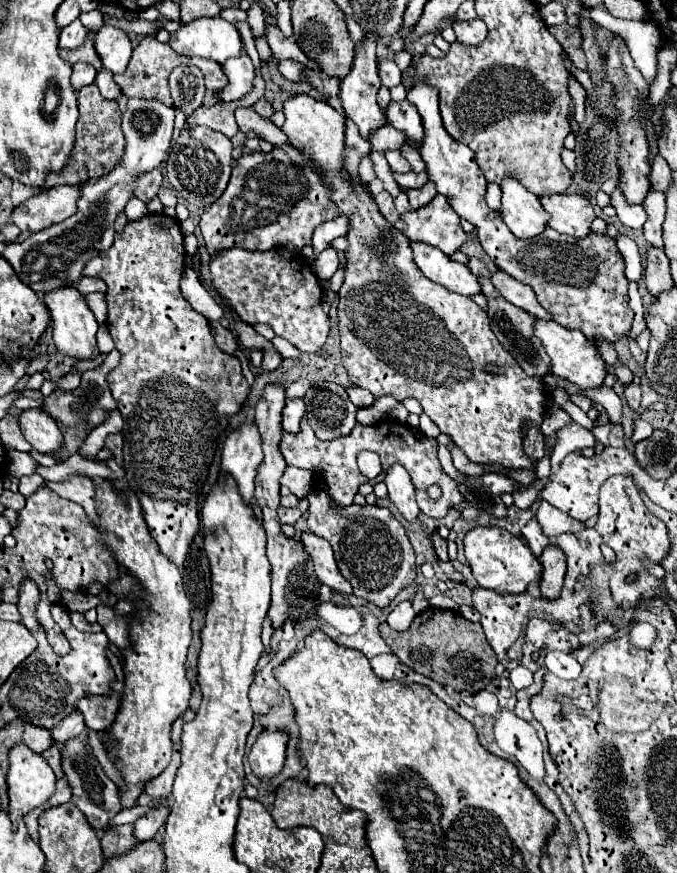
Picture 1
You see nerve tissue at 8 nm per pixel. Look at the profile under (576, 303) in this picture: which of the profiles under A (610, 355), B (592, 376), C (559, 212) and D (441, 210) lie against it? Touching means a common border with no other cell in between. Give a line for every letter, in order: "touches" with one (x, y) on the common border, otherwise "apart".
A: touches (606, 341)
B: touches (576, 329)
C: touches (568, 234)
D: touches (450, 203)

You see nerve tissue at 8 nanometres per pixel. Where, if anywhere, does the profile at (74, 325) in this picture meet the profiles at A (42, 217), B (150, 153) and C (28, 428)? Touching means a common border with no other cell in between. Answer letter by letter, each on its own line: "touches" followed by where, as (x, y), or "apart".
A: apart
B: touches (60, 287)
C: apart

